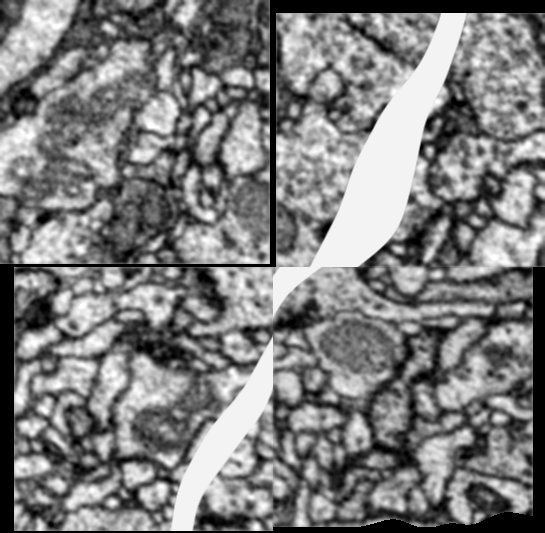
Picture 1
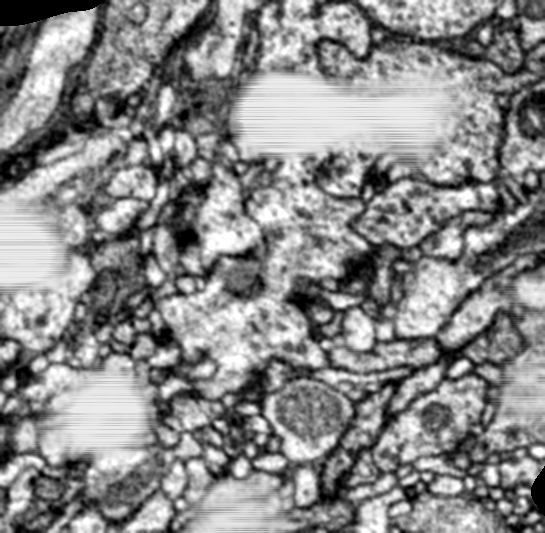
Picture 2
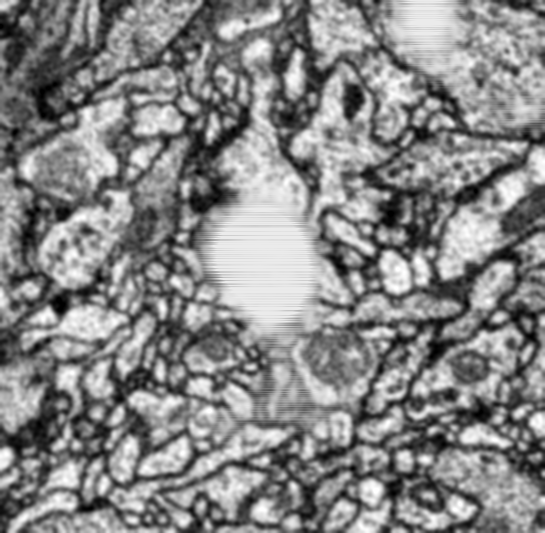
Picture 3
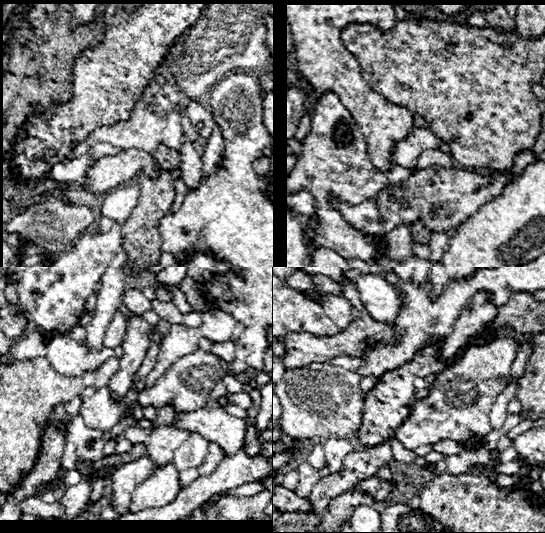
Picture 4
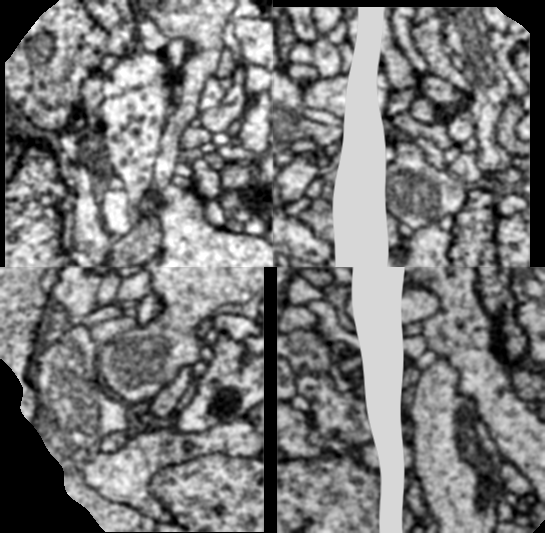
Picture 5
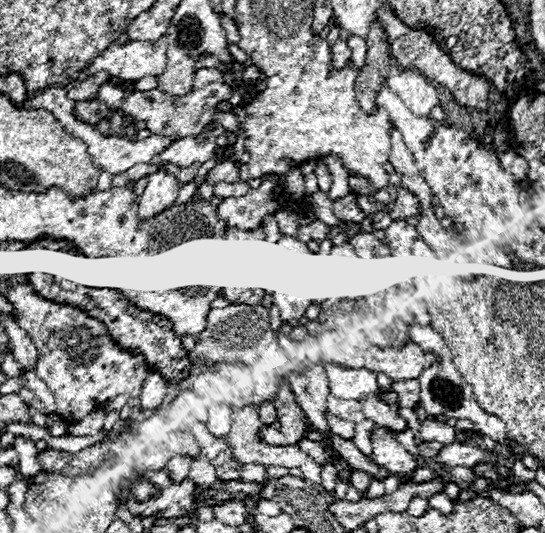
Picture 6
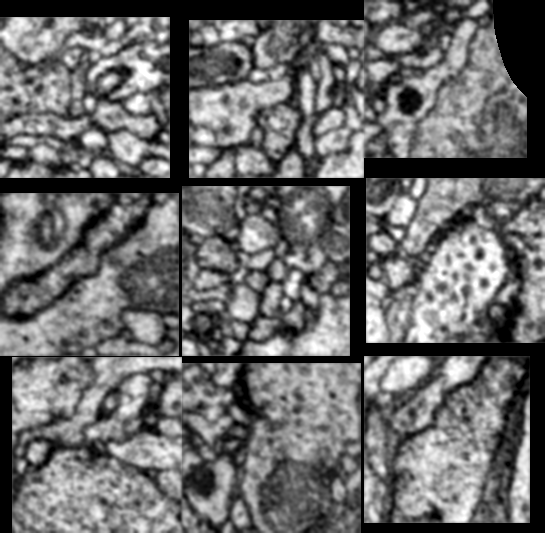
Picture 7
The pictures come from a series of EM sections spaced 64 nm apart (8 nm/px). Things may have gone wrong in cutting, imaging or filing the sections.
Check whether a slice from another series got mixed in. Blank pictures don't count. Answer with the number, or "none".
none

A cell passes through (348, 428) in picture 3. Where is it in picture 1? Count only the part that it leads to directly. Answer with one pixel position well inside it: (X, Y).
(358, 438)

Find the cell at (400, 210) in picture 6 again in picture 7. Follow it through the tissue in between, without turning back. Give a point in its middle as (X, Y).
(399, 271)

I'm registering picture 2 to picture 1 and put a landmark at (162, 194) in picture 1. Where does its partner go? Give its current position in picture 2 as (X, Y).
(138, 262)

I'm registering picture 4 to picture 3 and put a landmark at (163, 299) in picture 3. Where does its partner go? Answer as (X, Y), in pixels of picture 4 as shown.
(150, 330)

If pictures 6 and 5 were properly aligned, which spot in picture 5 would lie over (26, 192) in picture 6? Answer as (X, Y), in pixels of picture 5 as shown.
(474, 416)

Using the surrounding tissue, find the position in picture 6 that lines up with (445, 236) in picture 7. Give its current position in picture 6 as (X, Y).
(463, 231)

